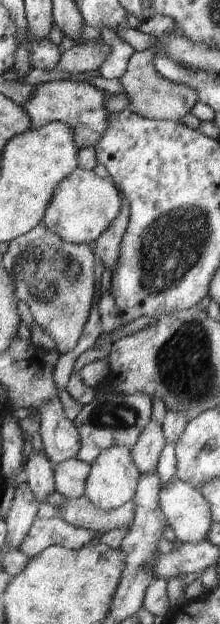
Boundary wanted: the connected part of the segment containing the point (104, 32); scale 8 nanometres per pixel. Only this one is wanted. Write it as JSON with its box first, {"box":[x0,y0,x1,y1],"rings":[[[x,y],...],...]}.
{"box":[99,27,136,79],"rings":[[[109,27],[100,28],[101,40],[109,45],[109,57],[103,61],[99,74],[106,79],[120,78],[126,72],[130,57],[136,52],[134,48],[118,37]]]}

